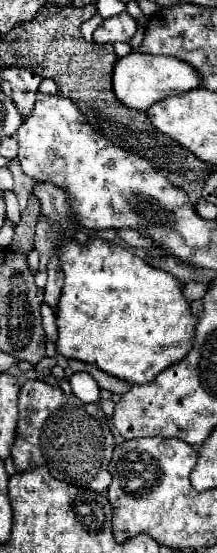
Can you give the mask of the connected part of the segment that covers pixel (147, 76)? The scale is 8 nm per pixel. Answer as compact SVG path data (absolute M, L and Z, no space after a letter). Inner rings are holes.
M129 53L125 57L119 57L113 67L113 93L115 97L131 109L145 111L153 103L167 99L171 95L181 95L185 91L197 89L201 83L201 77L193 67L187 63L173 59L173 57L155 57L155 55L145 55L145 53Z

